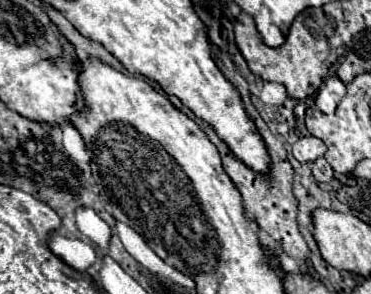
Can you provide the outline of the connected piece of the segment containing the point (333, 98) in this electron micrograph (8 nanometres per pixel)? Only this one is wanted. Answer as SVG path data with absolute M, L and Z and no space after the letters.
M333 75L333 77L327 77L327 81L323 81L323 85L319 87L317 91L317 97L315 97L315 107L323 113L333 113L339 105L339 101L343 99L345 95L345 85L343 81Z

